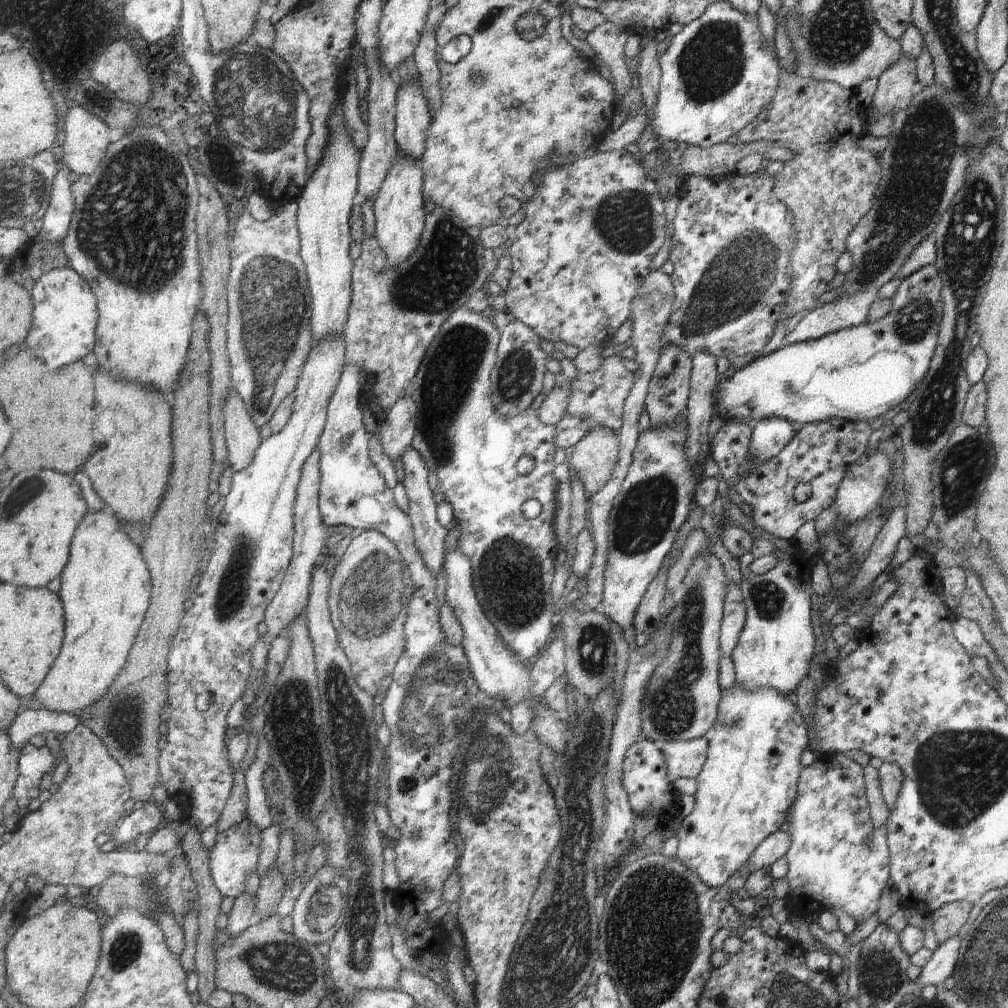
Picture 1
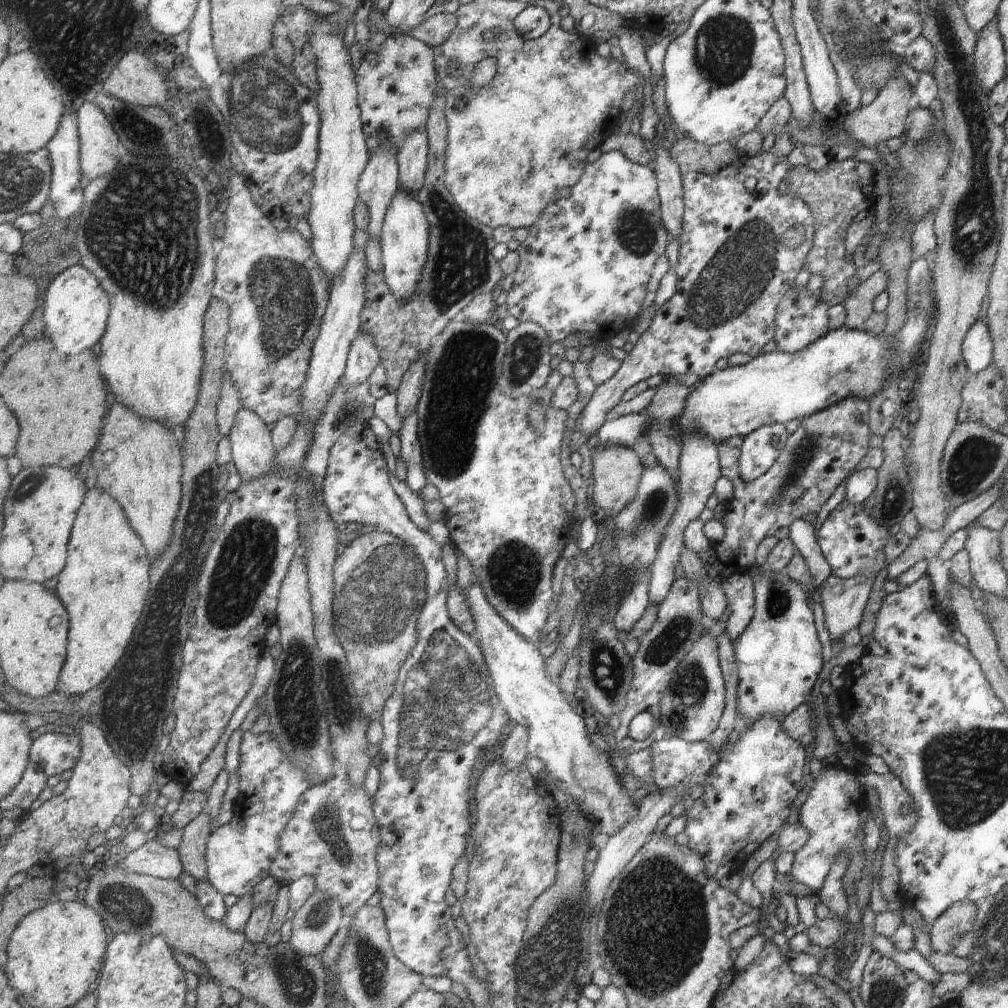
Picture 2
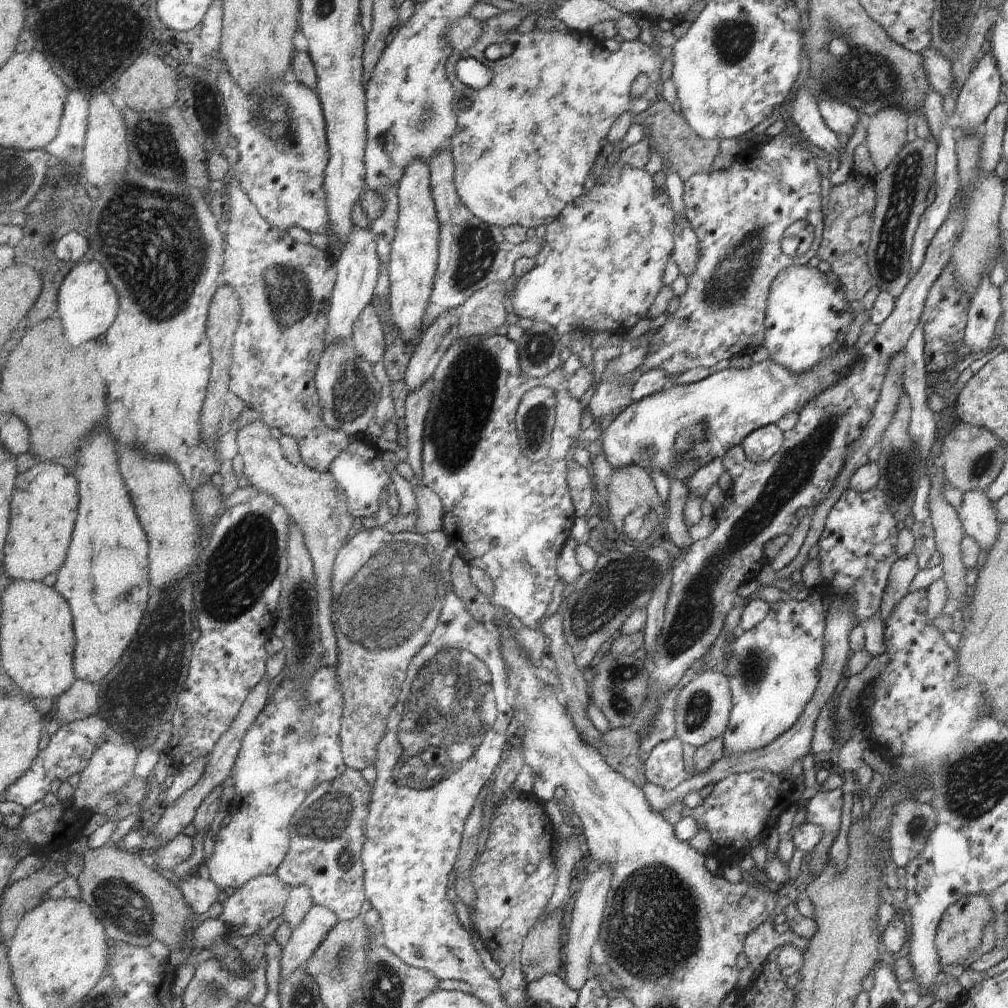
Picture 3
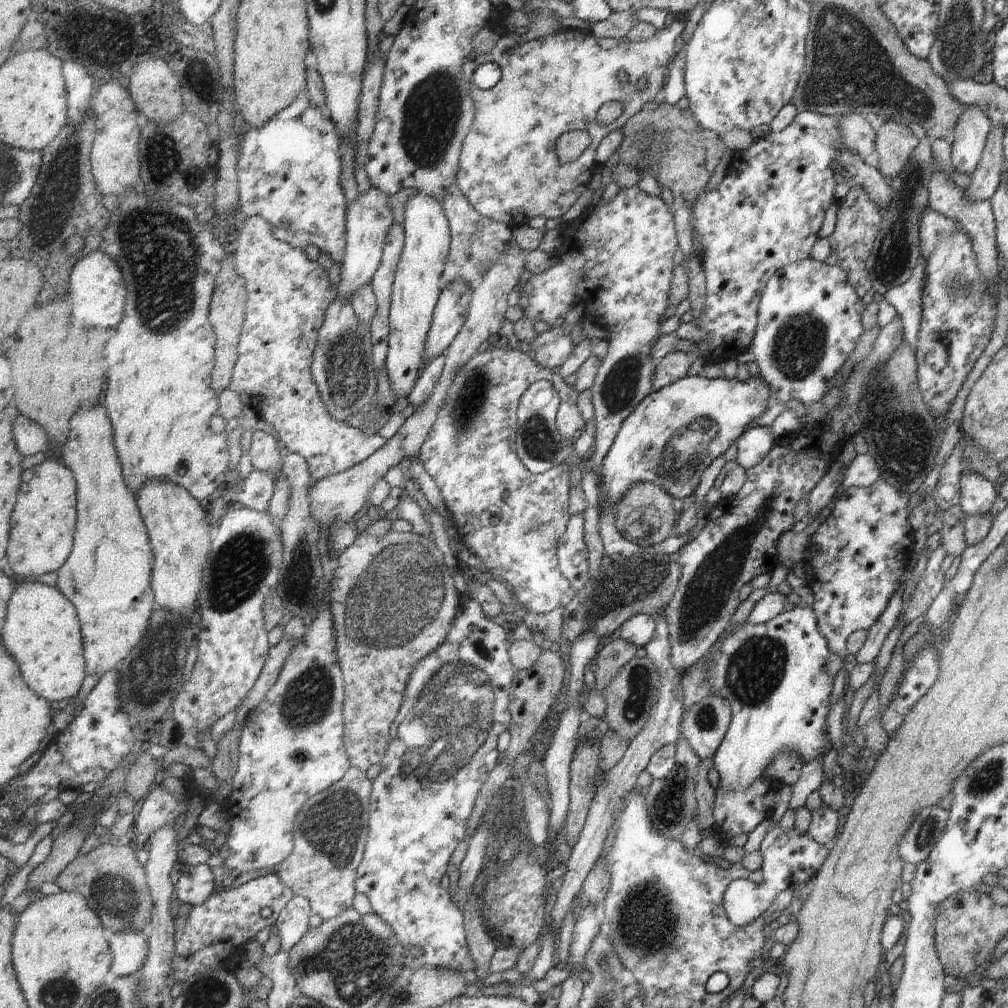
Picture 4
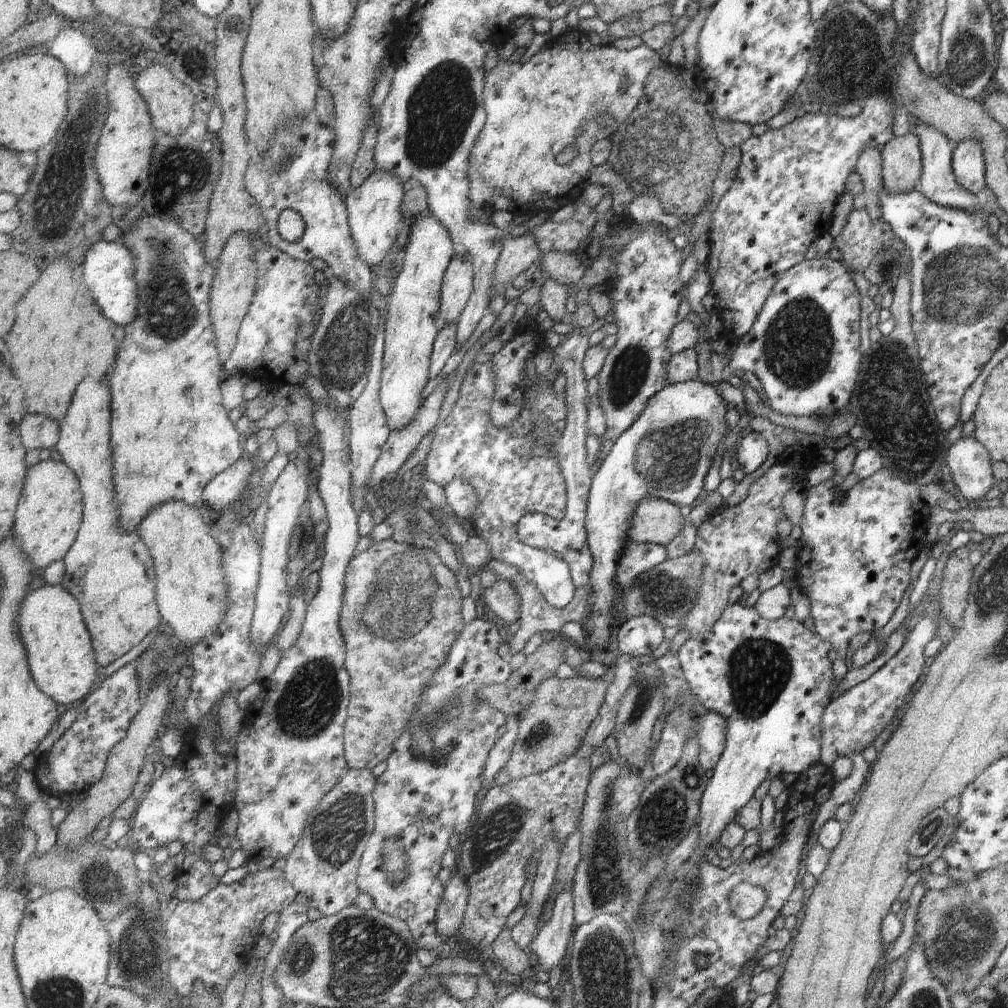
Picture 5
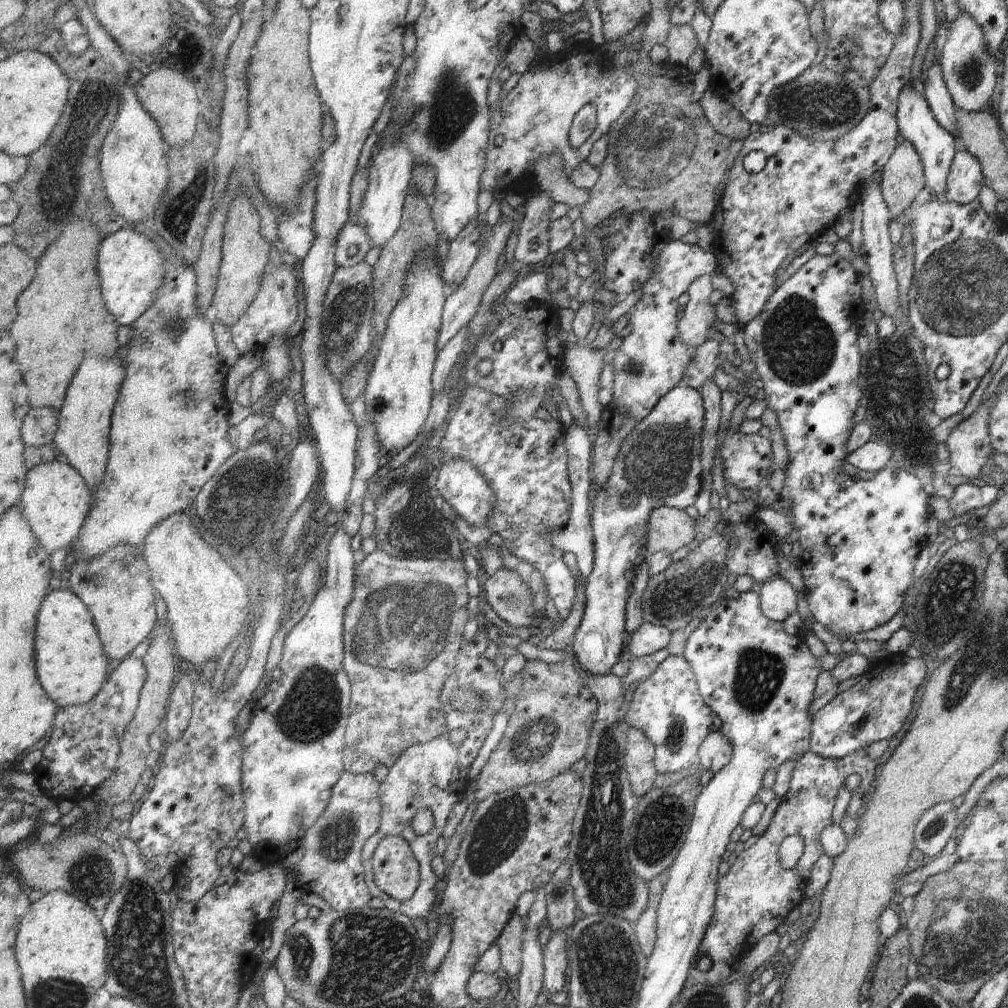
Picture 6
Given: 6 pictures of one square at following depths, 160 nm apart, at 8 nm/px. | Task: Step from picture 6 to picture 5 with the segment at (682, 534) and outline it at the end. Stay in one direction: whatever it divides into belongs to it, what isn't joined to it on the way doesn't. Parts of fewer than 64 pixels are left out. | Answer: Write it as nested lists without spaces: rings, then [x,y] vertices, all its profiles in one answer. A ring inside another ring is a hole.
[[[645,497],[639,504],[632,520],[630,539],[640,545],[655,543],[668,547],[686,523],[686,518],[679,514],[679,507],[675,503],[657,497]]]

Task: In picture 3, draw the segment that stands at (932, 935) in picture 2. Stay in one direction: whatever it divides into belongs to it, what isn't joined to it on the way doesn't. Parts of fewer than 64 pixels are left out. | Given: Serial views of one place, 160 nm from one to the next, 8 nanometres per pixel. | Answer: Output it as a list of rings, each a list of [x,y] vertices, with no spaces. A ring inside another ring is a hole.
[[[982,894],[967,895],[950,904],[940,916],[934,936],[934,947],[940,964],[966,965],[976,956],[975,950],[979,946],[983,927],[991,925],[994,918],[989,905],[989,899]]]

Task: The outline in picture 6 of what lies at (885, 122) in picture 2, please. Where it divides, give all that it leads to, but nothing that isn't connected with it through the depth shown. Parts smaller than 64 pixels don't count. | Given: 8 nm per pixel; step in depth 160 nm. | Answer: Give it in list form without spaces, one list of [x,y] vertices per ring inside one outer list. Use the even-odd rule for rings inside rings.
[[[902,141],[893,149],[880,170],[880,193],[891,220],[905,220],[902,215],[914,204],[917,192],[924,187],[922,164],[909,141]]]

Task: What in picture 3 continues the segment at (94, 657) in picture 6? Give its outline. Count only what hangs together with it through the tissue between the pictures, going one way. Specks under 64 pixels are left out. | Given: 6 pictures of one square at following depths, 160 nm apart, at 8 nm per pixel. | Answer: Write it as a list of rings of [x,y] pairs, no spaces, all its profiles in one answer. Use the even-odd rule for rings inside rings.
[[[16,580],[11,583],[8,587],[3,590],[2,594],[2,604],[5,604],[5,612],[3,612],[3,630],[1,630],[1,664],[3,668],[7,670],[7,673],[13,680],[20,686],[27,695],[36,699],[51,699],[52,701],[57,701],[59,696],[63,696],[71,686],[73,682],[78,679],[78,674],[76,673],[76,626],[73,622],[73,612],[67,604],[65,597],[55,588],[50,587],[44,580],[43,581],[22,581]]]

